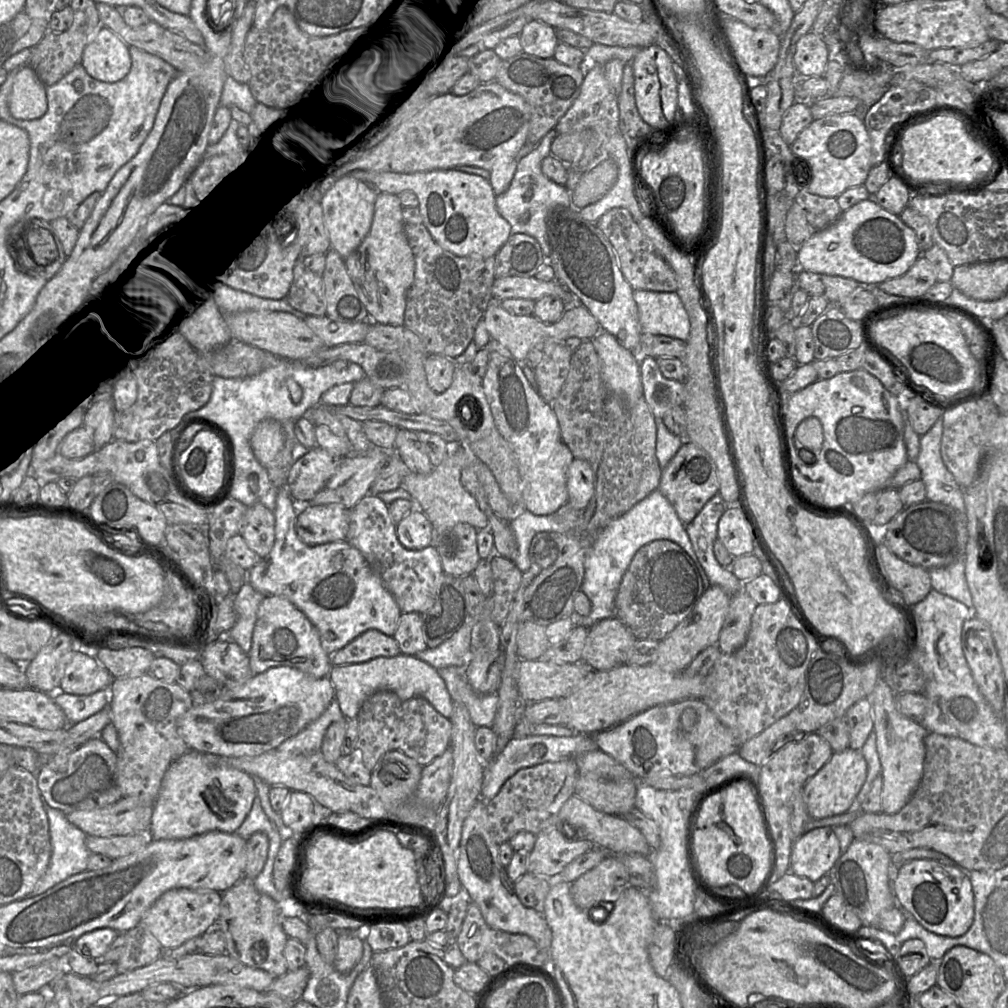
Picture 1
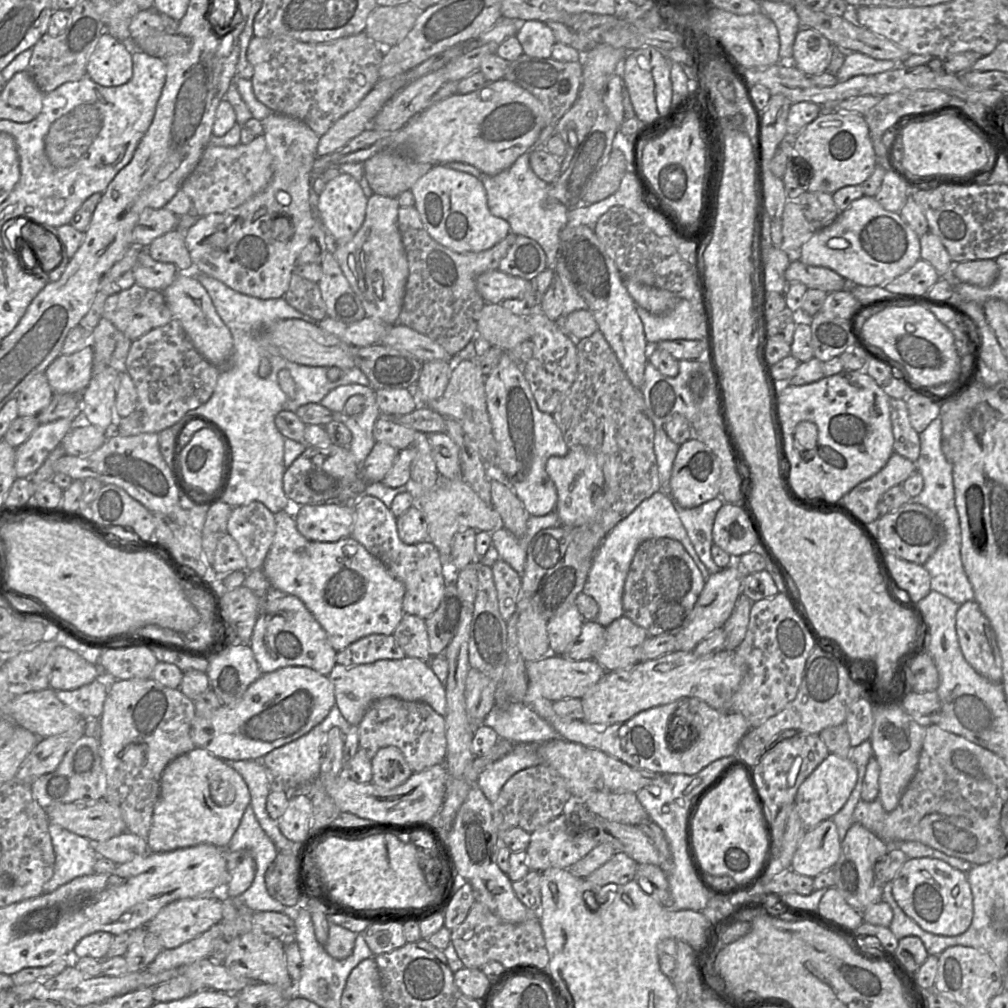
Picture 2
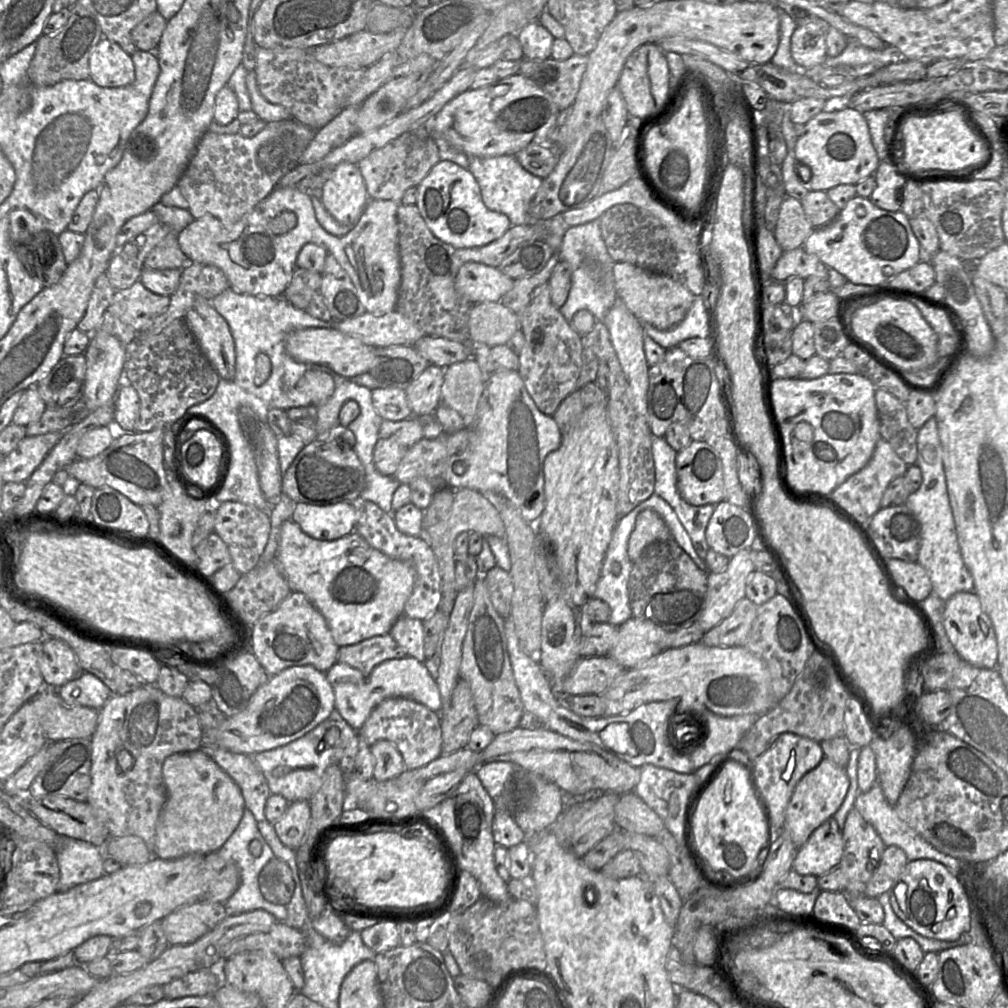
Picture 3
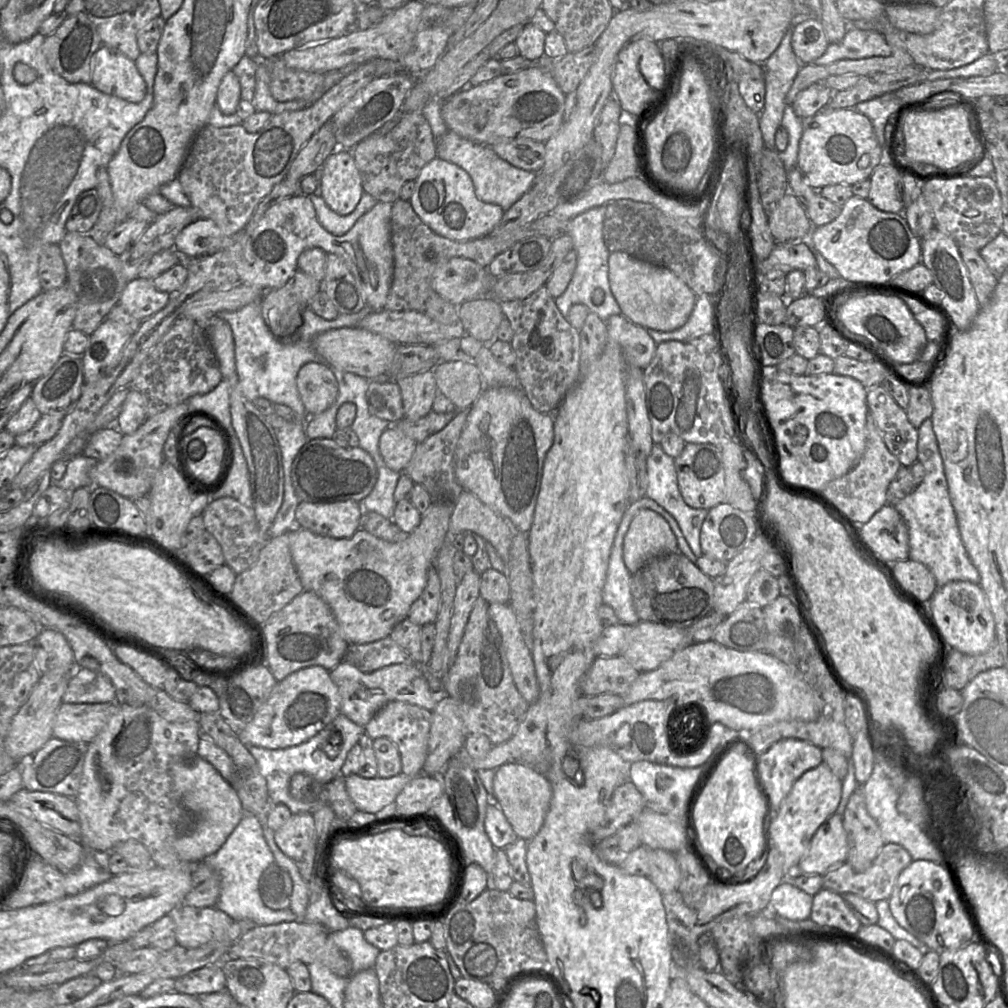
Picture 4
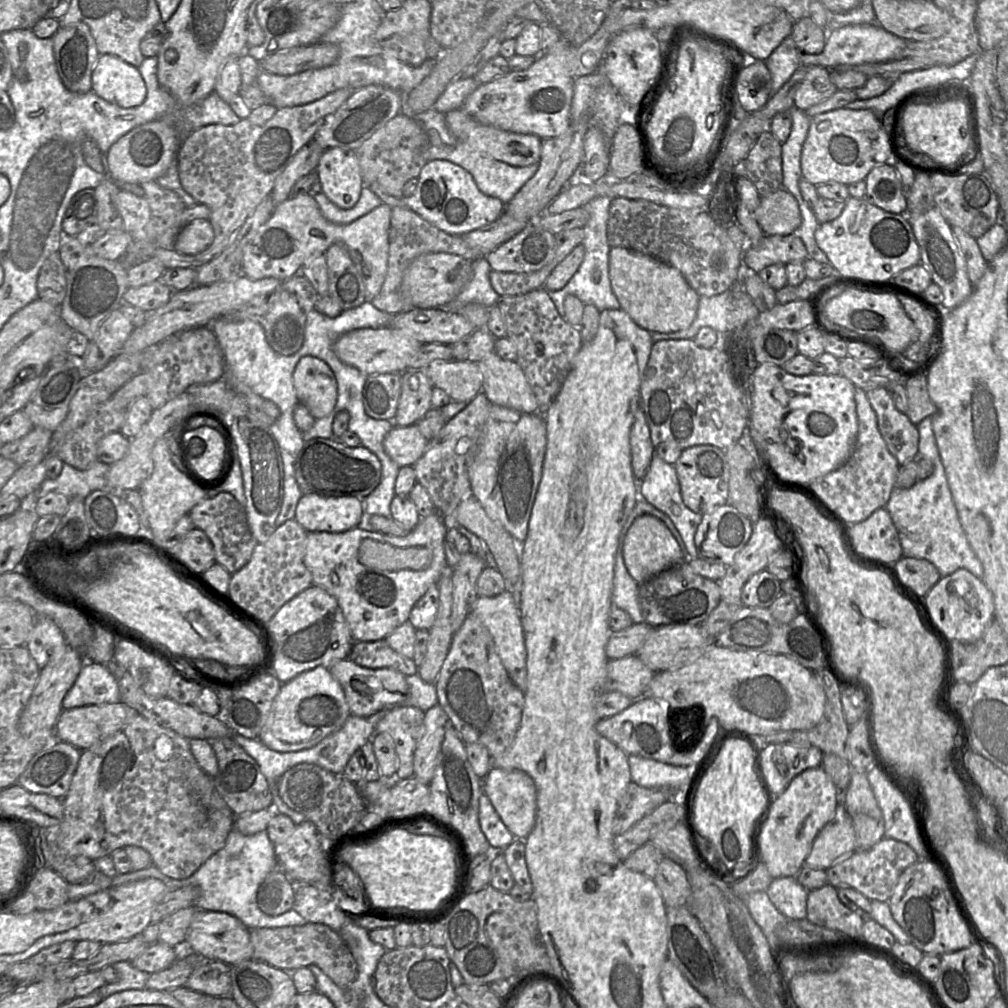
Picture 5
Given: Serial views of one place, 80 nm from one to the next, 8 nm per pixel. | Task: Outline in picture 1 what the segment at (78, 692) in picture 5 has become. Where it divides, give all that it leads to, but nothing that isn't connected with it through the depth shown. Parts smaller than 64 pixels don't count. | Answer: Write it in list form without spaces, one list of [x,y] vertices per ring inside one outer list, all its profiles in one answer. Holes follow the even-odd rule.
[[[106,689],[90,695],[74,695],[57,690],[52,694],[52,698],[63,710],[68,724],[76,724],[109,705],[110,692]]]

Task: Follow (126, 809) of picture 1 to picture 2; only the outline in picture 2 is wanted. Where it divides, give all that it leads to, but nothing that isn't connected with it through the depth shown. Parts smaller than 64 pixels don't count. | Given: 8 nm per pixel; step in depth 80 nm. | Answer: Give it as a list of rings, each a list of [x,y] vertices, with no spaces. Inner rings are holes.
[[[104,799],[87,803],[54,803],[45,808],[49,823],[61,827],[79,836],[89,839],[93,843],[100,843],[118,836],[126,831],[121,810]]]

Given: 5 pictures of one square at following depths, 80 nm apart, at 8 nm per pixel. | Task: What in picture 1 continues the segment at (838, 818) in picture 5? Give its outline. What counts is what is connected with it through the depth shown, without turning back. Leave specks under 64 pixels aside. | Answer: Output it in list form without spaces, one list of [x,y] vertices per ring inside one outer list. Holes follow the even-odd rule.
[[[814,828],[795,839],[790,872],[816,882],[832,870],[840,856],[840,844],[833,828]]]

